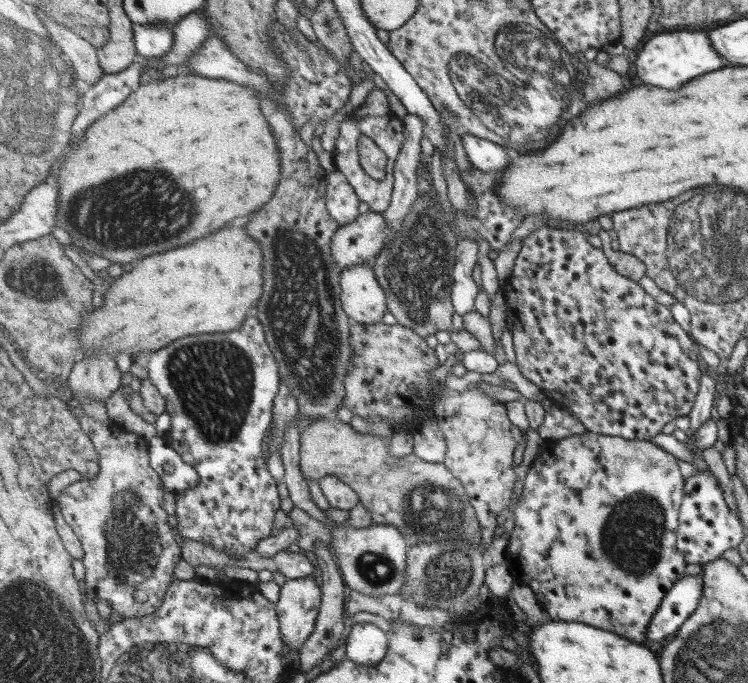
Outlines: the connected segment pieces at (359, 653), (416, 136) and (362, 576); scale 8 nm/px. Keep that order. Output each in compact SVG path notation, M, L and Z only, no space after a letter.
M352 624L344 639L345 657L359 665L377 665L389 649L389 637L375 624Z
M411 113L404 115L403 119L407 141L394 169L396 186L392 204L384 213L385 222L389 224L391 230L398 228L420 198L418 169L423 158L421 140L423 140L425 124L419 116Z
M335 524L333 542L334 556L350 593L399 595L407 584L408 551L411 546L404 532L395 525L371 524L365 528L353 528Z

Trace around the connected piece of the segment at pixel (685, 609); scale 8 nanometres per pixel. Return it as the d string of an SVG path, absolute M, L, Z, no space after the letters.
M703 572L679 578L665 595L665 600L657 610L648 629L645 641L661 642L663 638L676 635L681 624L696 610L703 591Z

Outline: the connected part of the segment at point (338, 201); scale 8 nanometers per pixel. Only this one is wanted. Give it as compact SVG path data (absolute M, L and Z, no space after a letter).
M343 172L329 174L327 188L329 213L340 225L353 224L360 218L359 204L362 201Z

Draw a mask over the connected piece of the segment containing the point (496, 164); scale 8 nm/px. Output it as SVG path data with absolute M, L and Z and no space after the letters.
M464 134L461 141L475 169L485 172L493 172L493 170L503 172L503 168L509 164L509 152L499 144L478 138L474 134Z

